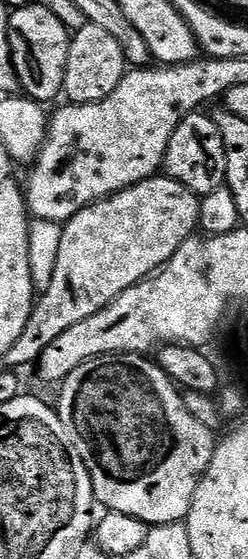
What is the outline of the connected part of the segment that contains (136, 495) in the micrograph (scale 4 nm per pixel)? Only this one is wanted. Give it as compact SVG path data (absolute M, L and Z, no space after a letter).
M107 352L84 361L59 386L58 412L74 439L74 447L88 464L92 496L105 505L105 510L142 519L150 527L175 525L187 518L194 491L210 467L217 442L212 441L213 430L198 423L184 406L177 382L155 360L148 359L139 353Z

